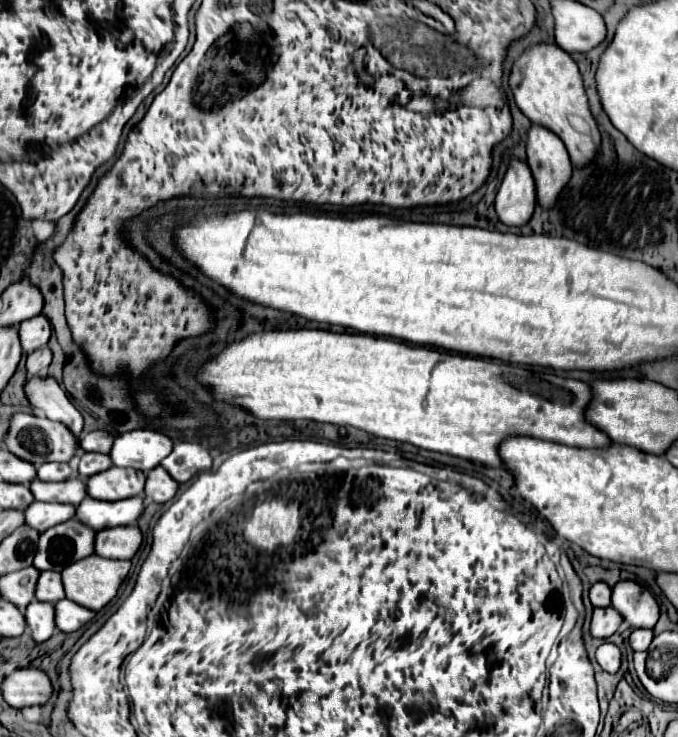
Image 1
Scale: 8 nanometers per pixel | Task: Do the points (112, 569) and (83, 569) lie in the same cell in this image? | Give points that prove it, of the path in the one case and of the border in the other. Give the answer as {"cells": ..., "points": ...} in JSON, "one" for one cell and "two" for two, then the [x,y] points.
{"cells":"one","points":[[109,572]]}

